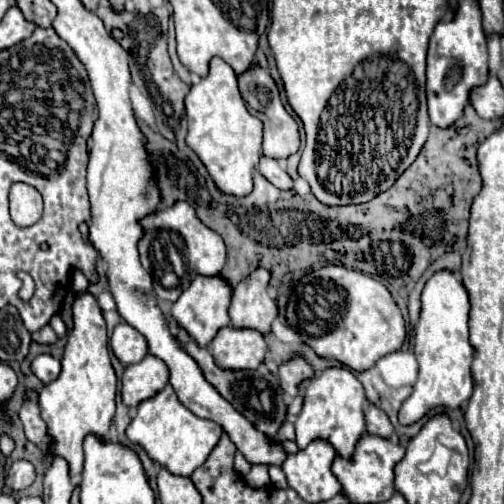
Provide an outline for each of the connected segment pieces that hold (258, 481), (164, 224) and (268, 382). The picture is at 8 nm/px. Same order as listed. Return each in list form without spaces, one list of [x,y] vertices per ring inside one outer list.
[[[253,464],[251,466],[251,472],[245,476],[245,482],[251,486],[251,488],[265,488],[269,486],[269,474],[267,474],[267,468],[265,464]]]
[[[175,202],[171,208],[165,208],[165,210],[159,210],[157,214],[153,214],[153,218],[145,218],[145,240],[139,241],[138,250],[140,262],[148,273],[153,275],[152,255],[150,262],[150,254],[152,253],[150,247],[160,230],[173,230],[173,232],[177,232],[185,240],[185,254],[187,254],[187,266],[189,266],[187,272],[190,275],[189,281],[196,276],[219,276],[219,272],[221,272],[221,268],[225,264],[225,244],[221,242],[221,236],[217,232],[213,232],[205,224],[197,222],[197,216],[193,214],[193,208],[187,202]]]
[[[177,328],[177,340],[183,342],[185,352],[189,352],[201,366],[205,378],[209,384],[213,384],[217,388],[217,392],[233,404],[233,408],[237,412],[241,412],[259,432],[263,432],[269,440],[277,440],[277,430],[283,426],[283,422],[287,420],[287,404],[283,400],[283,390],[279,386],[279,380],[271,374],[265,372],[265,376],[259,370],[221,370],[215,362],[213,356],[209,354],[207,348],[197,346],[189,334],[185,334],[185,330]]]

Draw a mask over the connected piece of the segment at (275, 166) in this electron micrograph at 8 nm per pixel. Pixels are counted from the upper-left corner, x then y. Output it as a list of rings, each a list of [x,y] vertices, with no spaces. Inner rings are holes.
[[[261,158],[259,162],[259,172],[271,182],[275,184],[277,188],[281,190],[293,190],[293,180],[289,178],[287,174],[287,160],[286,159],[273,159],[273,158]]]

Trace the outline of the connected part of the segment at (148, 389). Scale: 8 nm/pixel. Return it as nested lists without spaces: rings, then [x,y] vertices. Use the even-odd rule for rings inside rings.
[[[147,354],[141,362],[129,364],[125,368],[121,382],[121,400],[131,408],[163,390],[169,382],[169,370],[165,370],[165,362]]]

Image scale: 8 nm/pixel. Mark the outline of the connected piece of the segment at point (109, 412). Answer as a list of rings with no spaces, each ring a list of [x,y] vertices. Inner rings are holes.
[[[89,292],[77,296],[73,304],[73,324],[75,326],[67,338],[61,360],[61,374],[39,394],[41,416],[51,438],[51,446],[49,452],[43,454],[43,462],[51,464],[53,458],[65,458],[69,464],[69,476],[75,476],[83,470],[83,440],[87,434],[95,434],[97,438],[107,440],[109,426],[115,416],[117,394],[117,378],[107,350],[105,320],[97,300]]]

